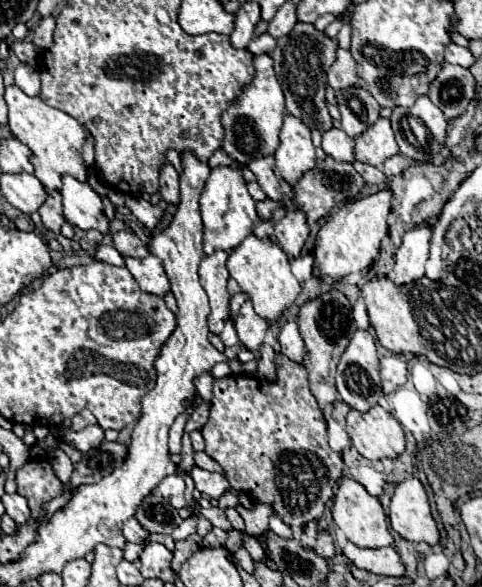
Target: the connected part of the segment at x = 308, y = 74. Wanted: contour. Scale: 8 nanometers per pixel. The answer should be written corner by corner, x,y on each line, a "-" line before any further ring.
298,21
288,35
276,39
276,49
272,51
274,73
286,97
286,111
296,119
300,119
310,131
326,133
328,129
334,127
326,105
326,85
328,85
326,71
336,61
336,49
338,49
336,39
326,37
312,23

